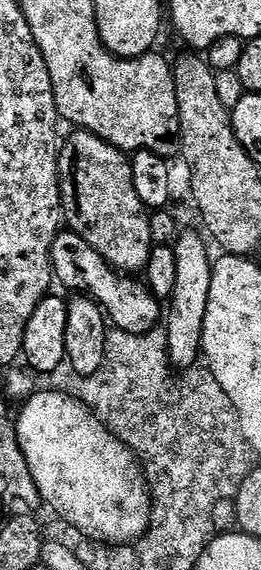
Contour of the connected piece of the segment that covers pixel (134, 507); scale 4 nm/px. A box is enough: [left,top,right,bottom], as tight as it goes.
[16,392,151,545]

